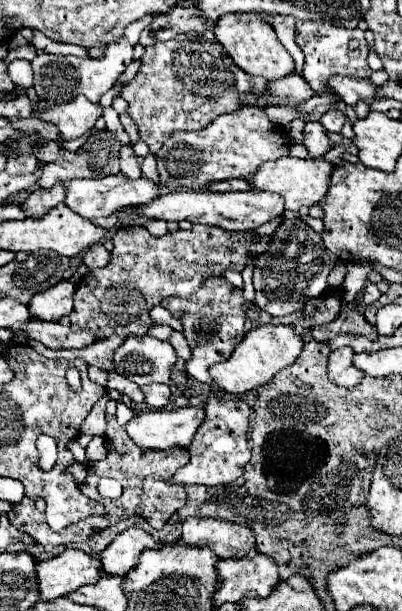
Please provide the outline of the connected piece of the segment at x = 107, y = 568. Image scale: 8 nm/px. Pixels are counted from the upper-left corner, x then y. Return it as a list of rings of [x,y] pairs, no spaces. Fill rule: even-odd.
[[[138,525],[122,531],[102,553],[100,563],[102,571],[106,575],[126,575],[134,565],[138,563],[138,557],[144,549],[160,547],[162,543],[156,543],[146,531],[142,531]]]

